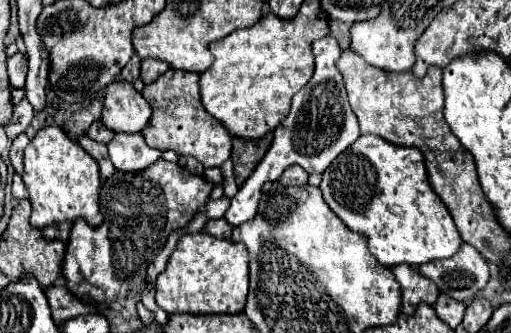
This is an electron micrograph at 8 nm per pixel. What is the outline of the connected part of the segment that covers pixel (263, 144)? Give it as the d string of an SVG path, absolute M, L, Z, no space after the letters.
M266 134L260 140L250 140L250 142L240 142L238 138L234 140L230 160L234 162L234 180L238 188L254 172L256 164L264 158L266 150L270 148L270 142L272 142L272 134Z

